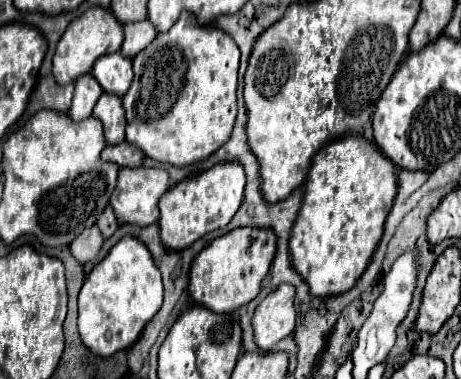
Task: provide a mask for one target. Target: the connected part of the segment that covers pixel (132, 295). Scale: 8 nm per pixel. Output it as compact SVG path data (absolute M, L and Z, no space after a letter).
M126 235L108 255L86 275L78 295L78 331L82 343L100 357L110 357L116 351L136 343L142 329L158 313L162 305L162 277L152 261L152 253L142 241Z

